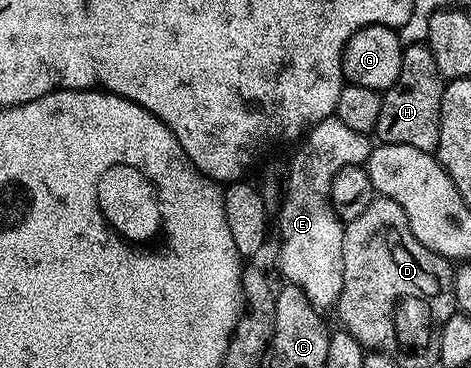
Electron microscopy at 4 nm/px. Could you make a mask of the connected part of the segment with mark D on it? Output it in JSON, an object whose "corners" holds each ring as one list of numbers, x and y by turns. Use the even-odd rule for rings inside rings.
{"corners":[[378,196,370,203,368,210,360,214,360,218,352,218,345,225,344,282,336,305,336,313,338,312,339,318,342,319,341,327,352,333,363,346,387,352,393,339,390,308,393,308,394,300,398,300,398,296,426,296,426,300,434,296,434,300,438,300,438,288,442,288,442,292,454,292,454,268,451,261,428,250,428,246,416,242,416,234,412,234,404,218,404,210,400,210,396,202],[431,274,440,277,442,284,434,284,434,288,430,288]]}

